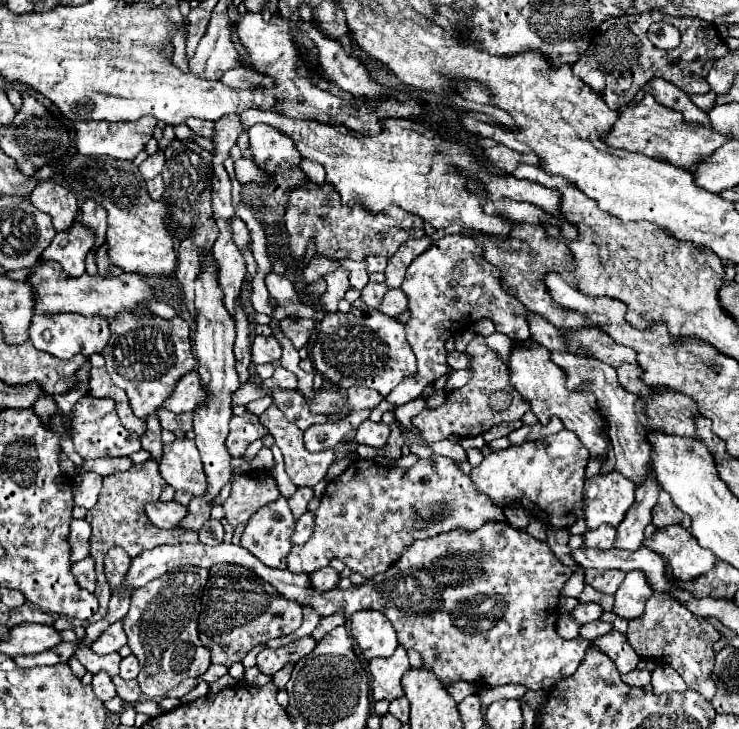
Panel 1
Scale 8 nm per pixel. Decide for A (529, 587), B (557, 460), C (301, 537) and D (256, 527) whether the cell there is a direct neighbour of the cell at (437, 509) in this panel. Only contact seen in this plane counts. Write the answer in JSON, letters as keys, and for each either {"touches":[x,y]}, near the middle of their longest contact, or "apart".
{"A":{"touches":[434,536]},"B":{"touches":[482,494]},"C":{"touches":[311,535]},"D":{"touches":[288,555]}}

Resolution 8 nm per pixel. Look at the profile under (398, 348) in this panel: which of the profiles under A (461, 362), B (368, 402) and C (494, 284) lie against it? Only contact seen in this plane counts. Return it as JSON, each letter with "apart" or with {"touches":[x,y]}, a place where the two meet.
{"A":"apart","B":{"touches":[368,387]},"C":{"touches":[415,358]}}

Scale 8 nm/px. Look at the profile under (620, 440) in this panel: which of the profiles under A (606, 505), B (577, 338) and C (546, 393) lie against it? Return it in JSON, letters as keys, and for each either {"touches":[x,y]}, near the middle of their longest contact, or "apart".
{"A":{"touches":[625,476]},"B":{"touches":[602,361]},"C":{"touches":[598,410]}}

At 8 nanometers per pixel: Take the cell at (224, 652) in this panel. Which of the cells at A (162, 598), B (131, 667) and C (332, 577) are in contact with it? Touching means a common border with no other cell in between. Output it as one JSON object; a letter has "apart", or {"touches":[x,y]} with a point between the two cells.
{"A":{"touches":[198,618]},"B":"apart","C":"apart"}

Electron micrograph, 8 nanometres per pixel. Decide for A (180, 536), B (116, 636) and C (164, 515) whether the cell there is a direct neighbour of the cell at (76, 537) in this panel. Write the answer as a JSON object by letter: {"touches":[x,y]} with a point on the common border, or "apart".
{"A":{"touches":[91,534]},"B":"apart","C":"apart"}

